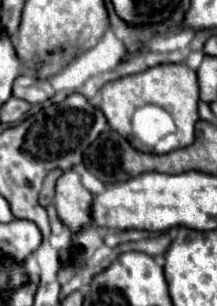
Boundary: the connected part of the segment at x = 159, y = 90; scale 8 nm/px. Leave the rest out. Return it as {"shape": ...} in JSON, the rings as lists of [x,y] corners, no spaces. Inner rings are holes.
{"shape":[[[159,64],[153,68],[147,68],[145,72],[139,74],[131,74],[131,76],[123,76],[117,78],[113,82],[107,82],[101,90],[101,110],[105,112],[105,118],[109,120],[109,126],[117,132],[121,132],[121,136],[131,138],[131,116],[139,106],[145,104],[155,104],[161,106],[163,110],[167,110],[177,126],[175,134],[165,136],[155,148],[145,146],[139,140],[131,140],[131,144],[141,150],[141,152],[157,152],[157,154],[165,154],[177,148],[185,148],[189,144],[193,144],[195,140],[195,124],[199,120],[199,86],[197,86],[197,74],[195,70],[191,70],[187,64]]]}

